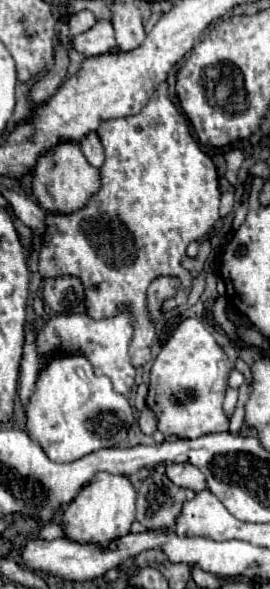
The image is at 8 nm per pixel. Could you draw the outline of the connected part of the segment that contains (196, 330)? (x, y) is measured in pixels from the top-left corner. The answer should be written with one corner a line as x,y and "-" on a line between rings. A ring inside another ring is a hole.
189,317
179,323
167,343
161,347
149,381
147,407
157,415
157,429
165,437
195,439
207,433
229,429
229,419
223,411
223,397
231,373
225,351
217,345
203,321
-
185,395
185,399
181,399

